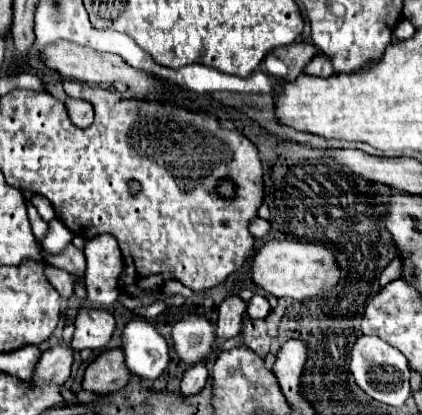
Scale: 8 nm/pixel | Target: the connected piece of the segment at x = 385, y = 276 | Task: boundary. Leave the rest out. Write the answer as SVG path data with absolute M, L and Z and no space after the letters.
M396 256L396 258L382 270L382 274L380 274L380 278L378 278L380 288L384 288L386 284L390 284L390 282L394 282L394 280L398 280L398 278L402 278L402 256Z

